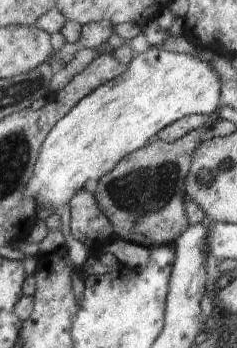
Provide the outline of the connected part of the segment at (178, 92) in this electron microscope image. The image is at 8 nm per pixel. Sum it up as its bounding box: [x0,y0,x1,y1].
[25,46,221,213]

